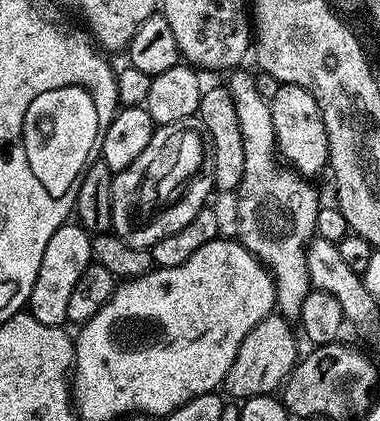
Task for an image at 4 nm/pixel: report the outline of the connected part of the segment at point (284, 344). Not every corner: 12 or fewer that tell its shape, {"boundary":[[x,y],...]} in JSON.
{"boundary":[[272,314],[245,334],[221,385],[242,402],[274,393],[297,363]]}

